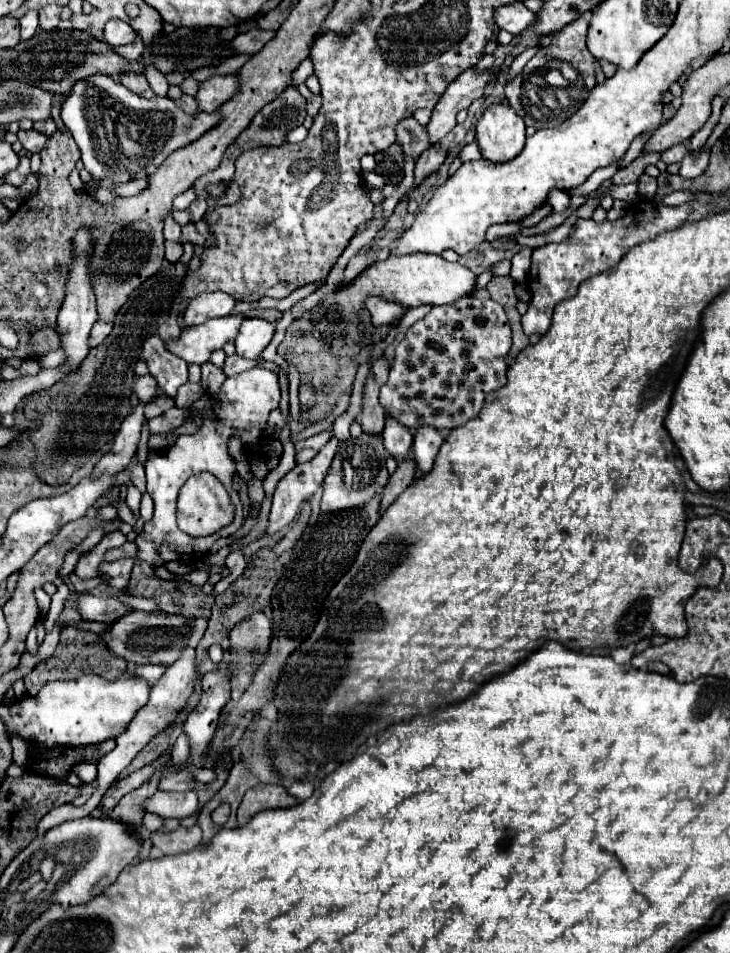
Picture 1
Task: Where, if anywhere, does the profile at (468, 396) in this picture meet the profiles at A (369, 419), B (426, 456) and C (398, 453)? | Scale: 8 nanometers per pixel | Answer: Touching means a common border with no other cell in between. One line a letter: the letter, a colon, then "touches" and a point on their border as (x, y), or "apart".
A: touches (380, 390)
B: touches (432, 427)
C: touches (400, 423)

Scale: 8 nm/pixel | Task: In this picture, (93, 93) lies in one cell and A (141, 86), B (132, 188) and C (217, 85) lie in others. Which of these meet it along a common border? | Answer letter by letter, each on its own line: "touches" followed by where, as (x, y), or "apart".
A: touches (134, 92)
B: touches (123, 182)
C: touches (208, 112)

